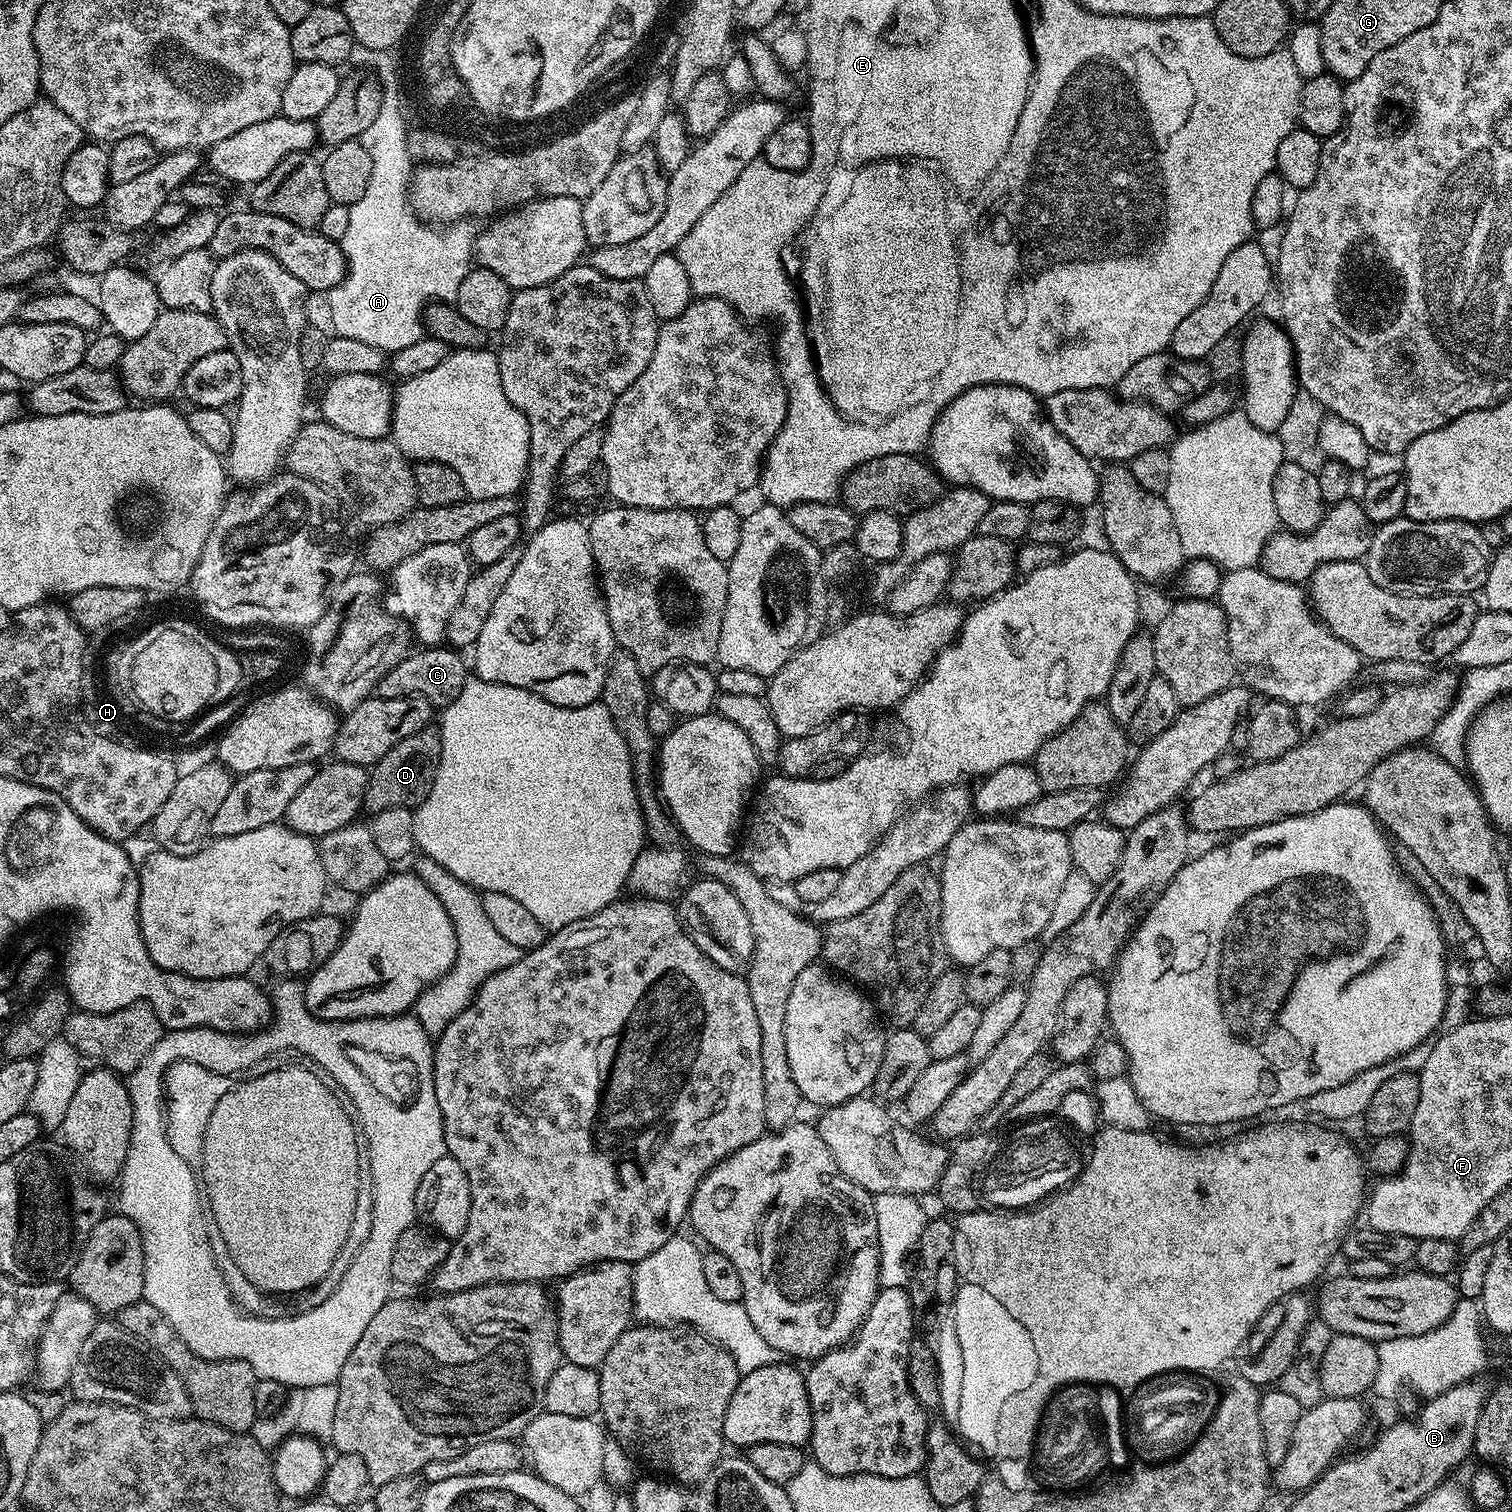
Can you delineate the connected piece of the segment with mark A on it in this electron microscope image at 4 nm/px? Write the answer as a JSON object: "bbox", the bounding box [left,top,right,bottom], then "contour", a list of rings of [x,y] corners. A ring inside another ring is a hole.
{"bbox":[326,87,478,354],"contour":[[[385,87],[380,97],[378,116],[358,138],[360,144],[366,146],[373,168],[366,194],[350,205],[350,223],[346,226],[346,234],[338,242],[348,260],[348,271],[342,282],[338,282],[338,286],[326,294],[328,316],[332,319],[332,332],[335,335],[366,342],[387,354],[403,350],[426,335],[423,315],[429,304],[455,301],[462,278],[466,278],[473,267],[474,237],[478,232],[477,225],[472,225],[475,223],[471,219],[433,226],[413,212],[407,197],[410,187],[407,134],[408,128],[400,113],[400,96],[394,89]]]}

